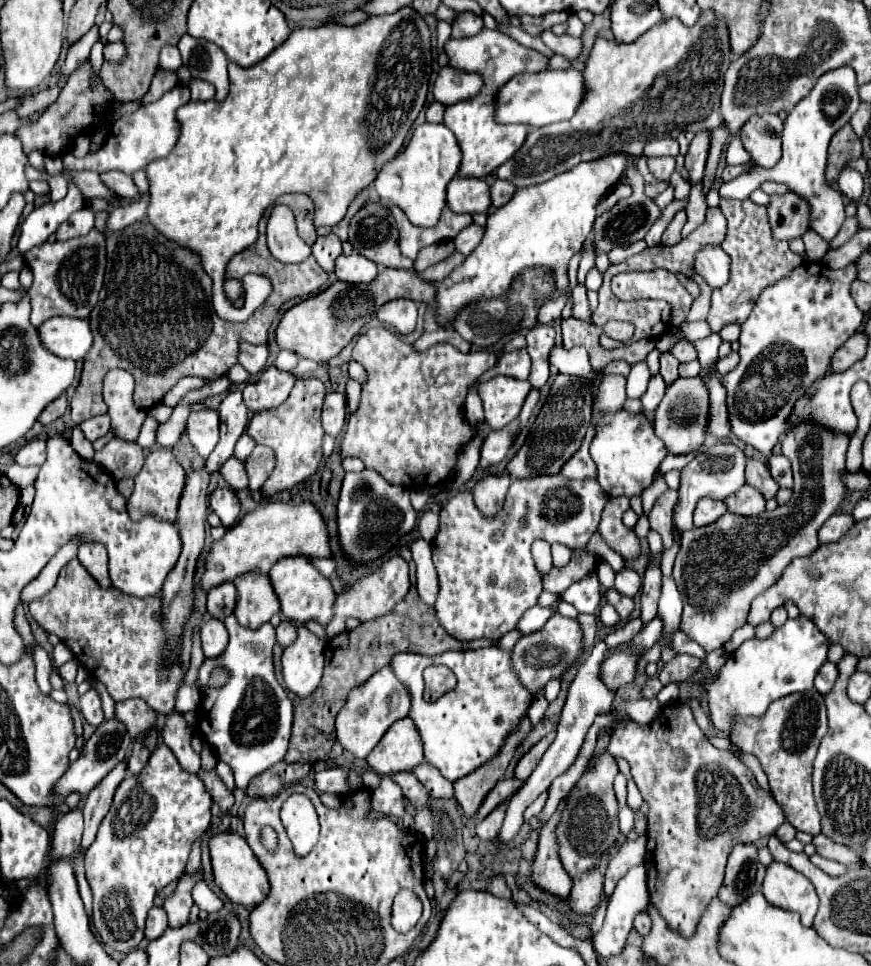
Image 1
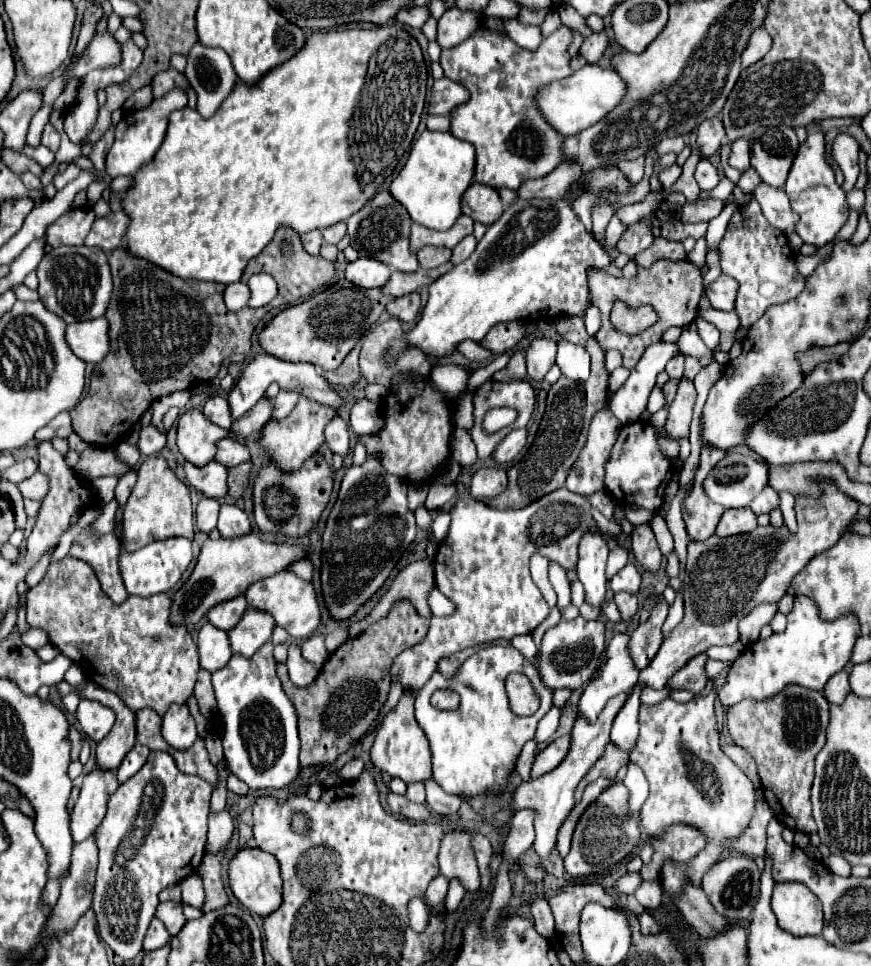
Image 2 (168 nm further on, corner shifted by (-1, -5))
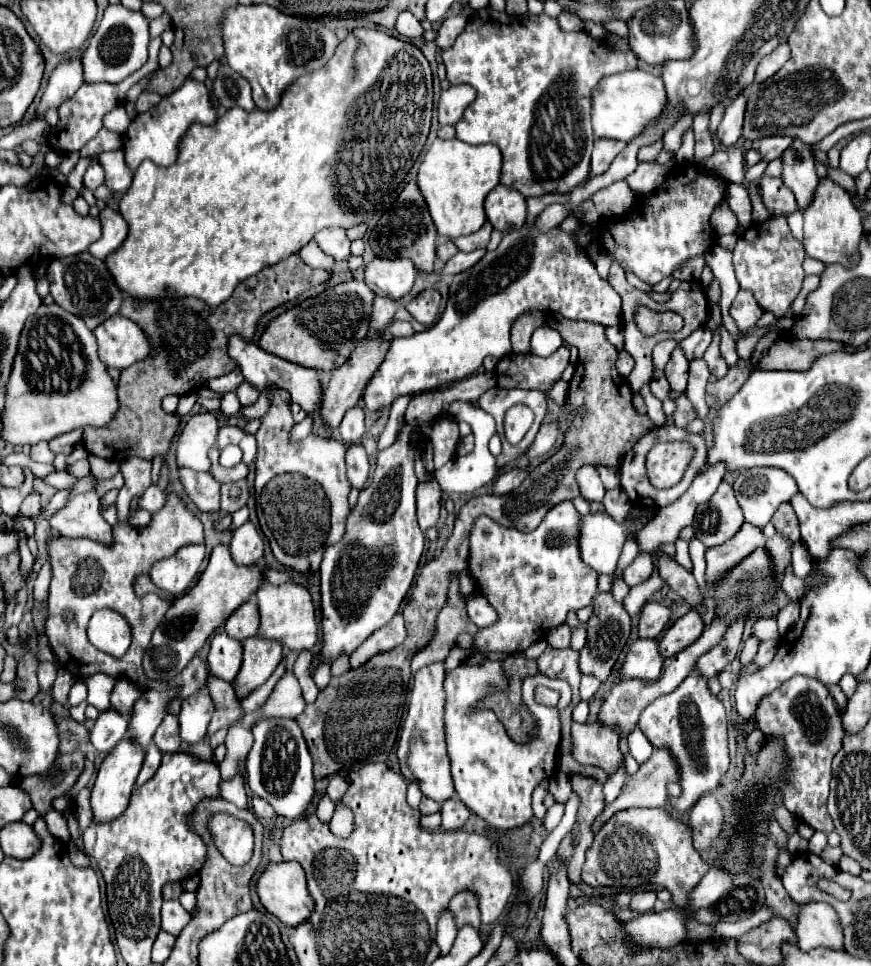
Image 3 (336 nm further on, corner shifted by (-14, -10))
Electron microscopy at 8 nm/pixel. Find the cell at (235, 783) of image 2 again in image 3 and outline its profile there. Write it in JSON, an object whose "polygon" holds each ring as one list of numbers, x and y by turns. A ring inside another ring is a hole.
{"polygon":[[252,797,252,811,256,813,256,817,264,817,264,819,270,819,274,817,274,809,268,801,264,801,262,797]]}

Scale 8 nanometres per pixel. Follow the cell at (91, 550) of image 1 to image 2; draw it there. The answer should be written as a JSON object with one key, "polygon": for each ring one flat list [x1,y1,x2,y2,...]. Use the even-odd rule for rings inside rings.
{"polygon":[[85,526,69,554,79,560,87,560,95,568,103,592,113,602,123,604,129,598,119,570,119,538,113,532,93,534,91,526]]}

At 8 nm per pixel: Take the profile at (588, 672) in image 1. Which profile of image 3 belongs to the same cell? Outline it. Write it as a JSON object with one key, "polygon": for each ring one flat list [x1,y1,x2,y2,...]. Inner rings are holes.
{"polygon":[[638,639,630,645,626,661,620,669,620,681,626,679,642,679,642,681,656,681,660,677,664,659,658,653,656,639]]}

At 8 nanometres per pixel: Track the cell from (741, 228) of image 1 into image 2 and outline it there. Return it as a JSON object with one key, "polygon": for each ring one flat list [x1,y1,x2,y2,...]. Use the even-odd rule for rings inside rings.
{"polygon":[[755,202,739,208,731,216,727,232,719,244,719,264,723,274,737,278,739,282,735,312,741,318,741,326,755,324,767,308,795,298,805,288,805,276,799,274,795,266,795,254,789,248,787,236,767,222]]}

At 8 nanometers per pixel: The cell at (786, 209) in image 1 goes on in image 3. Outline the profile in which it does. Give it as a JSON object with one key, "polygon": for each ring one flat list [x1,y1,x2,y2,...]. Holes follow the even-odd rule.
{"polygon":[[762,177,760,187,762,187,762,201,770,215,780,217,780,215,790,215,800,209,796,205,792,191,784,187,784,183,778,177]]}

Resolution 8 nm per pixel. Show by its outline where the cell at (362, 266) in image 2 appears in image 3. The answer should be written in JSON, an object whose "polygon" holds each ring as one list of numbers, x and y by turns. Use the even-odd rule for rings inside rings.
{"polygon":[[374,259,364,267,364,283,390,299,402,299,414,285,416,267,408,259]]}

